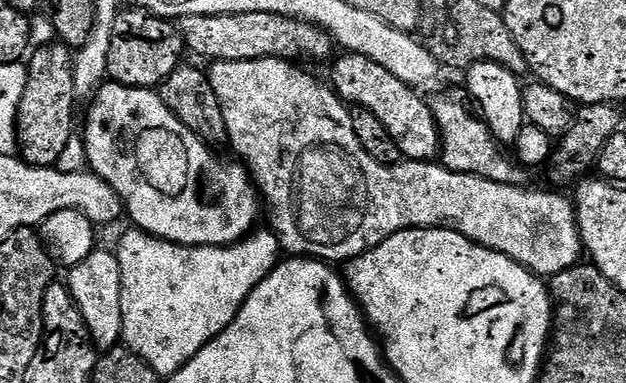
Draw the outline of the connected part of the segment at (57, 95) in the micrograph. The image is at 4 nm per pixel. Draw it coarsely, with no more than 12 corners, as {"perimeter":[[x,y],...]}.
{"perimeter":[[74,52],[28,56],[17,146],[60,164],[73,139]]}

